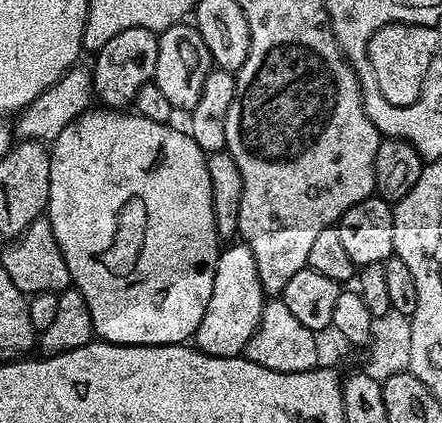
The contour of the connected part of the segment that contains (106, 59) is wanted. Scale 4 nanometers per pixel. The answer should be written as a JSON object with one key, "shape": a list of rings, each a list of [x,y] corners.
{"shape":[[[124,29],[124,33],[116,33],[108,45],[104,45],[93,56],[92,74],[94,76],[94,95],[103,108],[126,109],[133,104],[136,93],[140,93],[140,85],[151,82],[156,69],[158,56],[159,32],[148,29]]]}

